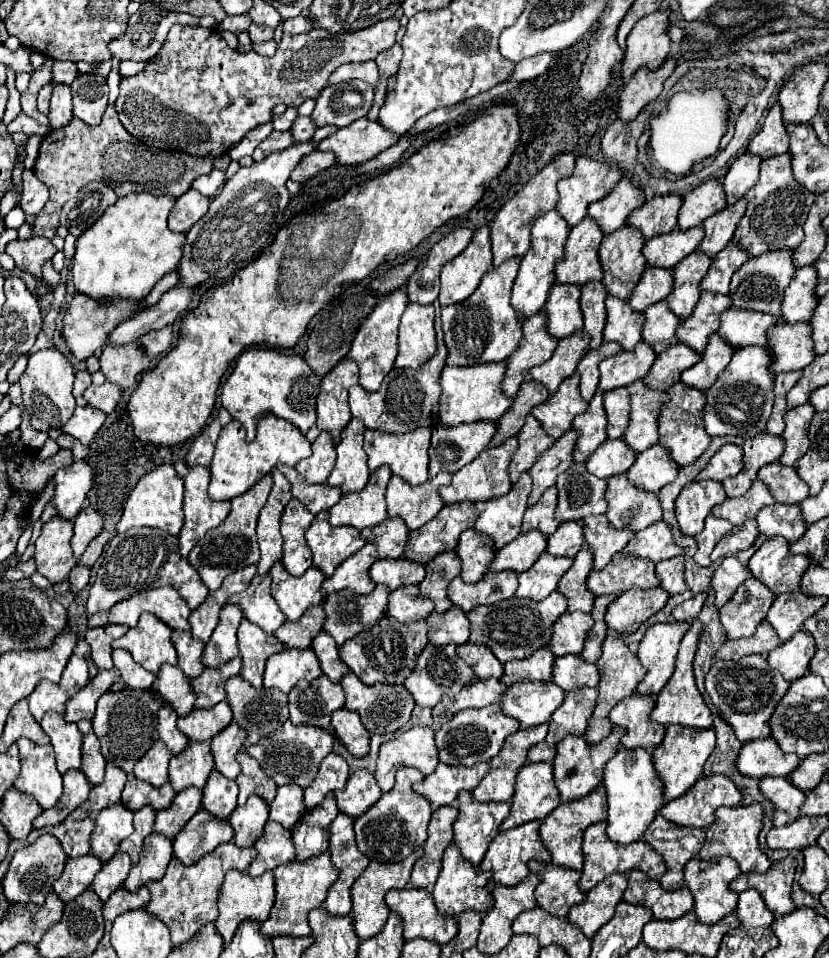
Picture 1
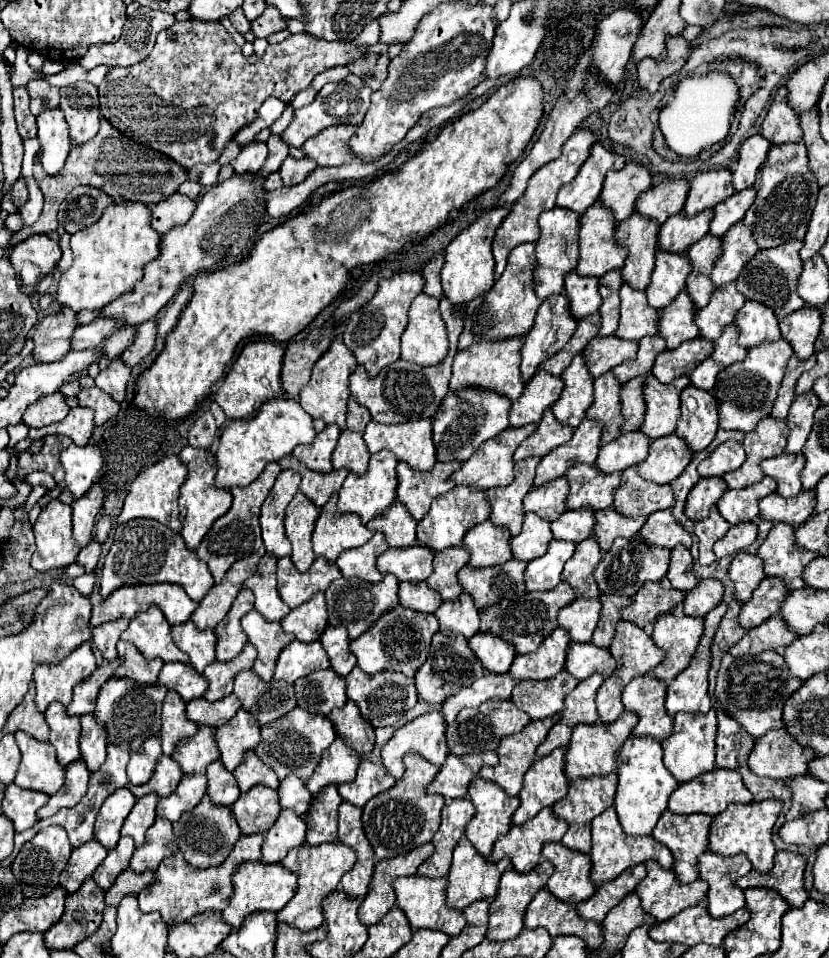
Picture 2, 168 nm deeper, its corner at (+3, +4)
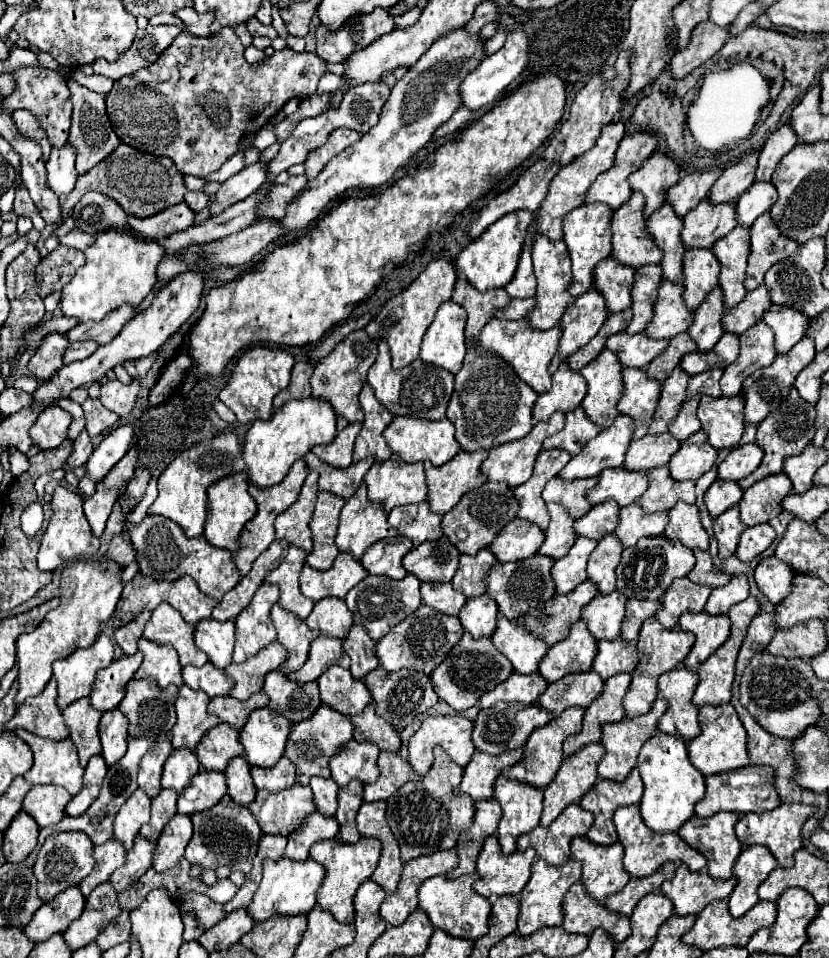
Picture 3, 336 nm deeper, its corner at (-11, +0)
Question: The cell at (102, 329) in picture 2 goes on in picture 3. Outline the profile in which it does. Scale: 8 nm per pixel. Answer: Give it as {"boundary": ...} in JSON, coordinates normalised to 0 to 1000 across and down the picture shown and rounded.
{"boundary":[[[87,356],[77,368],[77,379],[87,379],[87,377],[97,377],[101,373],[109,373],[121,360],[116,360],[116,356]]]}

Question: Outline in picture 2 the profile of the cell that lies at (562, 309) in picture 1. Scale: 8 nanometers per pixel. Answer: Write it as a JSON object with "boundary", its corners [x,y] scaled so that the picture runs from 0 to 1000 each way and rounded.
{"boundary":[[[688,283],[683,287],[680,304],[688,314],[688,325],[695,333],[704,333],[707,329],[719,327],[726,318],[719,289],[697,289],[697,285]]]}

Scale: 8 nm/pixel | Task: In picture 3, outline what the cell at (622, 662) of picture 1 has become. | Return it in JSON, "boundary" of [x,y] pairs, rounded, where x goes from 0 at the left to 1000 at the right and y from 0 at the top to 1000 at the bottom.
{"boundary":[[[784,644],[782,648],[777,648],[774,657],[772,657],[772,665],[770,665],[770,677],[774,680],[774,688],[770,692],[770,696],[762,703],[762,711],[760,717],[753,725],[753,742],[755,748],[770,748],[782,744],[786,732],[791,730],[791,711],[799,703],[815,698],[830,684],[832,675],[837,673],[837,665],[835,661],[825,661],[825,659],[803,659],[789,644]]]}

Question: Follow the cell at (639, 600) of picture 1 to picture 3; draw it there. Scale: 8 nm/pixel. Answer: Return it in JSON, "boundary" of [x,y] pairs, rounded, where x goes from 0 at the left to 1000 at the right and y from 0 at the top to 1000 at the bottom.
{"boundary":[[[830,602],[815,604],[803,615],[803,619],[799,623],[799,636],[789,642],[791,648],[796,652],[801,652],[801,657],[811,657],[823,640],[828,640],[828,638],[832,638],[832,640],[847,638],[856,617],[859,617],[856,613],[840,611],[840,609],[830,606]]]}

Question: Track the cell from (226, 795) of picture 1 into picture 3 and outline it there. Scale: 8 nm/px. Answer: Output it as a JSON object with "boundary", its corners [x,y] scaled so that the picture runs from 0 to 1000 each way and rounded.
{"boundary":[[[280,790],[275,794],[275,801],[270,805],[275,830],[287,840],[302,840],[309,832],[309,822],[304,819],[302,811],[302,799],[294,794],[294,790]]]}

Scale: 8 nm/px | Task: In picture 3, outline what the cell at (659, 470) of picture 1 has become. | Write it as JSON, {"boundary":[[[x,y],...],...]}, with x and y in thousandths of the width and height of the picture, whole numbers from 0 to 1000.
{"boundary":[[[842,450],[835,456],[830,456],[828,460],[823,460],[820,469],[811,475],[811,479],[806,483],[808,496],[815,502],[830,502],[830,500],[840,502],[852,492],[856,492],[864,477],[866,477],[866,473],[854,462],[852,452]]]}

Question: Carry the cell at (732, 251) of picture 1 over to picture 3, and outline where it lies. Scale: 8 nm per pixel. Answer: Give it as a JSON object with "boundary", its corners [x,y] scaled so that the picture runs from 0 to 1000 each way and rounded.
{"boundary":[[[922,222],[905,237],[905,266],[897,300],[902,304],[912,302],[922,293],[922,285],[929,277],[953,268],[960,260],[960,252],[948,252],[948,247],[941,247],[941,243],[936,243],[936,235],[931,235],[929,222]]]}

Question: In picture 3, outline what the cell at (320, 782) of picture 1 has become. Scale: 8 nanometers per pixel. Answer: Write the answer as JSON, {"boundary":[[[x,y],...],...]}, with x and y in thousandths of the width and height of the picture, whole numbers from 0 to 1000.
{"boundary":[[[427,771],[420,773],[398,794],[400,813],[408,822],[417,822],[425,813],[437,815],[439,819],[451,817],[456,813],[456,786],[458,782],[454,782],[454,778],[432,776]]]}

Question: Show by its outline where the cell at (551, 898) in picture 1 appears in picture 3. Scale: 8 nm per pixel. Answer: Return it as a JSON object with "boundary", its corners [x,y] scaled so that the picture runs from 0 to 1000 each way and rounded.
{"boundary":[[[695,874],[688,880],[690,897],[702,899],[702,918],[700,922],[717,941],[729,941],[731,936],[745,932],[758,920],[753,911],[750,895],[753,886],[748,880],[741,882],[719,882],[707,874]]]}

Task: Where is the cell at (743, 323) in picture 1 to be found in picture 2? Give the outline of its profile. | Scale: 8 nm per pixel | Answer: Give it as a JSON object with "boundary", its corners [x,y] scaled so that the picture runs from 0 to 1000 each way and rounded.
{"boundary":[[[900,314],[900,318],[890,325],[885,339],[893,343],[890,358],[900,364],[922,356],[938,356],[943,352],[934,325],[914,314]]]}

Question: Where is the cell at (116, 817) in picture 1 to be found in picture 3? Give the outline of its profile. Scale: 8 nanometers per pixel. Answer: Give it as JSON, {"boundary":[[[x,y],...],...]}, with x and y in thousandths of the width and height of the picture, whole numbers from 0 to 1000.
{"boundary":[[[164,824],[159,832],[140,849],[138,874],[152,886],[159,886],[162,874],[166,872],[166,865],[174,859],[179,859],[179,853],[181,853],[181,832],[171,824]]]}

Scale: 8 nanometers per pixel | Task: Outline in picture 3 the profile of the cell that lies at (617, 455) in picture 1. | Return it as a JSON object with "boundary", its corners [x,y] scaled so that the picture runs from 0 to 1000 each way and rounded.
{"boundary":[[[808,452],[779,454],[760,462],[760,469],[753,479],[753,490],[758,492],[782,492],[786,487],[803,485],[808,477],[818,471],[820,460],[815,460]]]}

